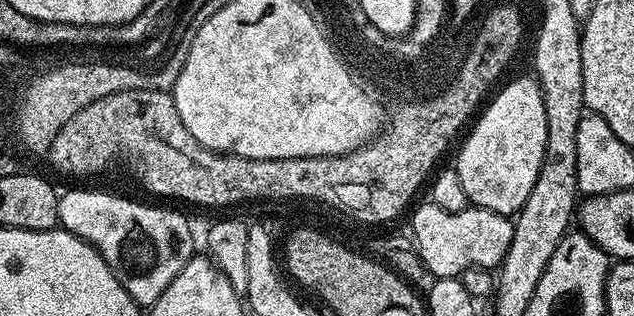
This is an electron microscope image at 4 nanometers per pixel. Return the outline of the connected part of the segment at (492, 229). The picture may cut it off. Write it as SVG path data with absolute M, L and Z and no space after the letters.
M424 201L413 217L413 236L419 257L434 278L459 277L472 268L498 268L513 239L514 222L487 208L469 205L465 211L449 212Z

